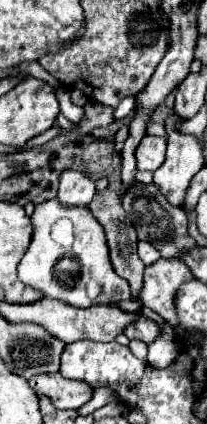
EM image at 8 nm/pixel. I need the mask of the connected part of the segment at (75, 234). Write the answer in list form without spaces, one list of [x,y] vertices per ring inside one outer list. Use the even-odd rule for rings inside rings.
[[[57,198],[45,200],[35,206],[31,224],[33,224],[31,244],[23,260],[19,262],[17,270],[19,280],[25,286],[39,290],[47,298],[61,300],[65,304],[79,308],[87,308],[93,304],[115,304],[119,300],[133,300],[129,282],[117,276],[115,270],[111,268],[103,226],[91,216],[87,208],[65,206]],[[65,256],[79,262],[79,280],[73,286],[61,284],[53,274],[53,266]]]

